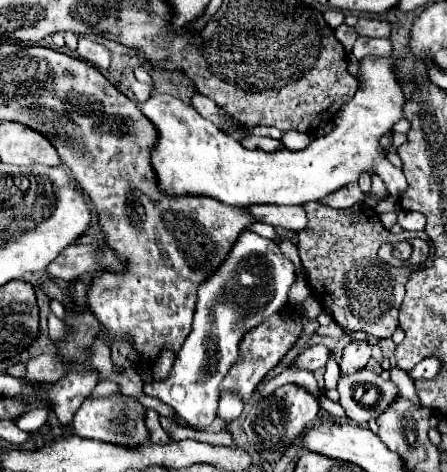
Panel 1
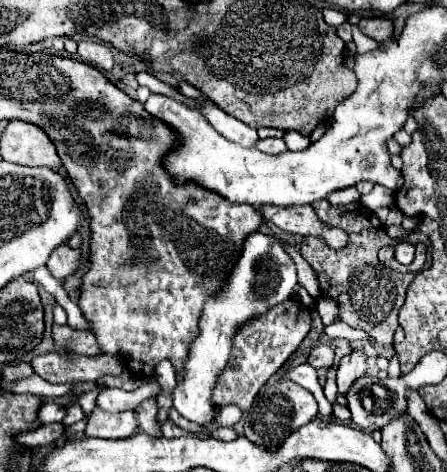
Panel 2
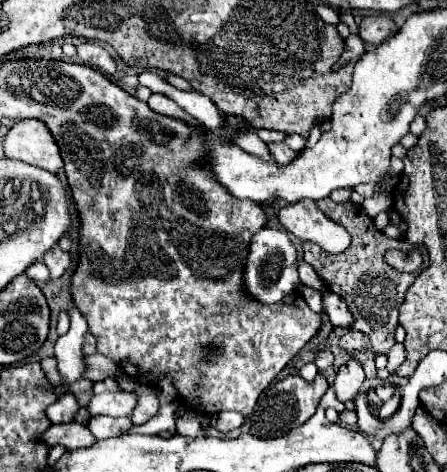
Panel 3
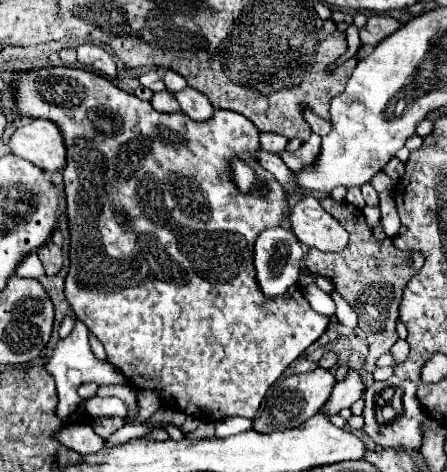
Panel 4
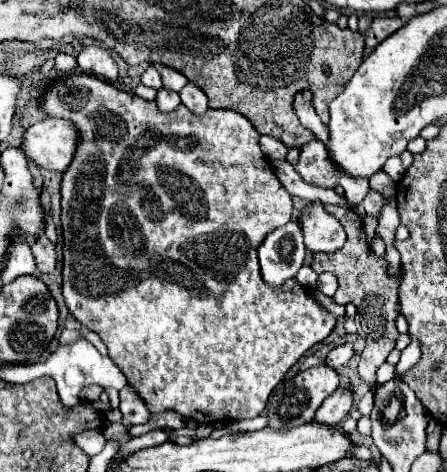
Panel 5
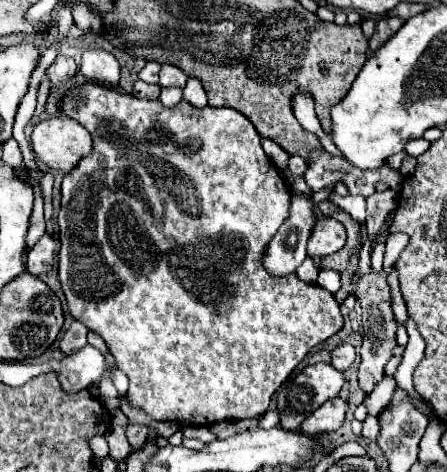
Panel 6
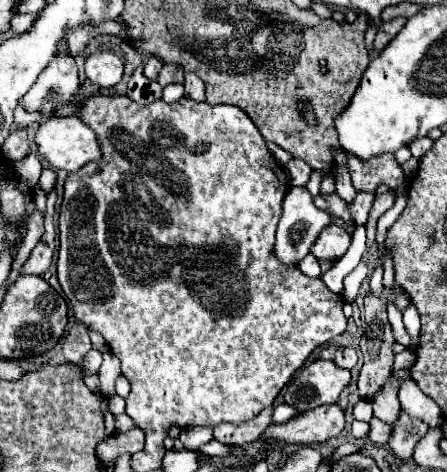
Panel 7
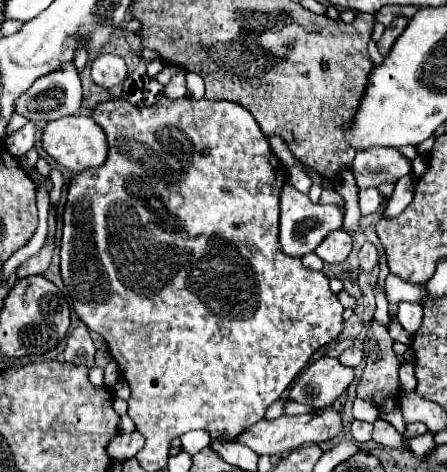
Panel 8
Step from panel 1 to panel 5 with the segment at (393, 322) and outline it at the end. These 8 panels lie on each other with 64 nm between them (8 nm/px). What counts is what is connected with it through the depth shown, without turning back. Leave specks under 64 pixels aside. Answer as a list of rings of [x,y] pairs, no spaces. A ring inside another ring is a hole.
[[[324,204],[324,210],[328,214],[336,216],[342,222],[342,226],[348,232],[348,240],[334,254],[314,256],[310,266],[318,274],[326,272],[326,270],[336,274],[338,290],[332,296],[332,300],[336,304],[352,302],[358,308],[358,314],[360,314],[360,320],[362,320],[362,330],[366,334],[366,348],[364,348],[364,352],[360,356],[358,372],[360,372],[360,378],[368,386],[374,386],[376,384],[378,366],[382,366],[386,362],[388,354],[396,346],[396,338],[398,338],[396,316],[398,316],[398,284],[400,282],[392,280],[388,276],[388,272],[386,272],[386,258],[374,258],[374,254],[366,252],[366,236],[364,236],[364,228],[362,228],[360,216],[356,216],[352,210],[346,210],[346,208],[340,208],[340,206],[332,206],[332,204]]]

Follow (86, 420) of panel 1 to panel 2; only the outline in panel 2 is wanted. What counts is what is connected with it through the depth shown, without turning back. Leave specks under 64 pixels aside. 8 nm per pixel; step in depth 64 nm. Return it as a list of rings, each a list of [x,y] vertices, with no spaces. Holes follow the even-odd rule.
[[[98,408],[90,414],[88,426],[86,426],[86,436],[92,438],[124,438],[132,436],[140,426],[134,418],[134,412],[122,412],[122,414],[110,414],[110,412],[100,412]]]

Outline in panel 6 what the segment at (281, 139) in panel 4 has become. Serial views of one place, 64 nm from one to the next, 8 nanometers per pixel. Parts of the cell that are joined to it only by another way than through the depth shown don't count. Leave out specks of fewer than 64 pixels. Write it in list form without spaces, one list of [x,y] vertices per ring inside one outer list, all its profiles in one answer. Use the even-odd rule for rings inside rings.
[[[262,140],[262,148],[264,148],[264,152],[276,162],[276,166],[280,168],[280,170],[286,170],[288,168],[288,154],[276,144],[276,142],[272,142],[272,140]]]

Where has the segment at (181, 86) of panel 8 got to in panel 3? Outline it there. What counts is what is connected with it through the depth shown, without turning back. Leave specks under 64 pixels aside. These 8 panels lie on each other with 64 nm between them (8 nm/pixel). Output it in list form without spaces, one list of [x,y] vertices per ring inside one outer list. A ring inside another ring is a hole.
[[[152,94],[150,96],[150,100],[148,100],[148,106],[154,110],[154,112],[158,112],[158,114],[164,114],[164,116],[172,116],[172,118],[184,118],[184,122],[188,122],[188,124],[194,124],[194,126],[198,126],[198,122],[196,120],[192,120],[174,100],[170,100],[168,96],[164,96],[164,94]]]

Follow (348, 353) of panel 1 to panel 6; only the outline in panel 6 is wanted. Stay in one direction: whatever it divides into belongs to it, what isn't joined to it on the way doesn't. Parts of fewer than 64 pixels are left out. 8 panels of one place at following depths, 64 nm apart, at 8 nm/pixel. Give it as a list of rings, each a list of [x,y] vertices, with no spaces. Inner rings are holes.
[[[340,398],[336,400],[328,400],[328,404],[322,404],[318,410],[314,410],[302,424],[300,424],[300,432],[304,432],[306,436],[324,436],[328,432],[334,432],[342,426],[344,422],[344,414],[346,414],[348,406],[346,402],[342,402]]]

